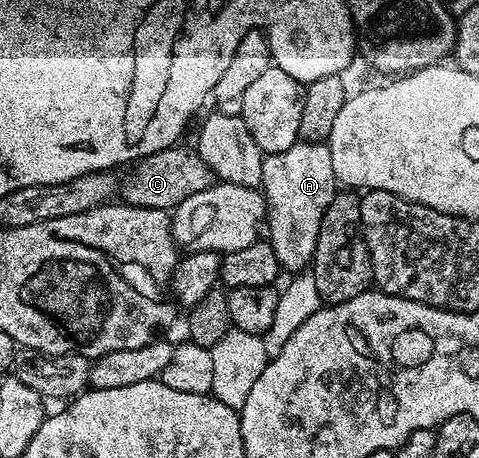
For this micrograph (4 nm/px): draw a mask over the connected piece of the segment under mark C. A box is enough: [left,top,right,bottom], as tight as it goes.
[120,147,212,211]

